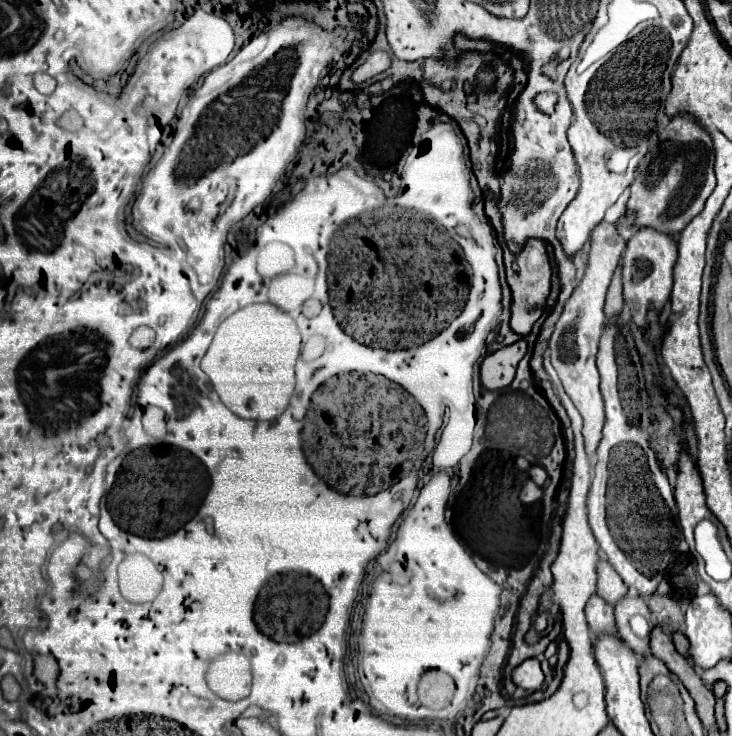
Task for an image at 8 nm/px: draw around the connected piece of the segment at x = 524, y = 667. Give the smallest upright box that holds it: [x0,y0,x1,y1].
[512,658,544,690]

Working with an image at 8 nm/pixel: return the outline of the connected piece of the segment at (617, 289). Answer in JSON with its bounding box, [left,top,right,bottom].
[604,264,624,316]

